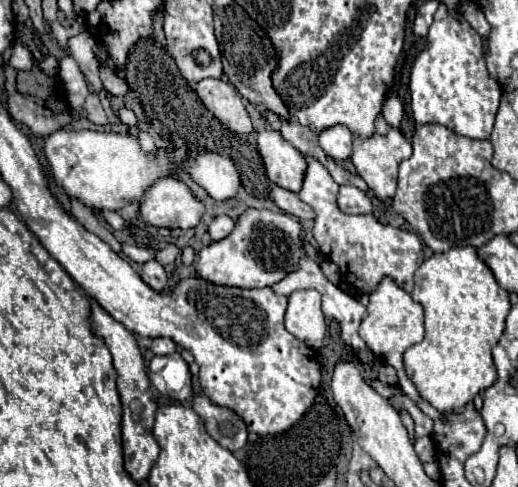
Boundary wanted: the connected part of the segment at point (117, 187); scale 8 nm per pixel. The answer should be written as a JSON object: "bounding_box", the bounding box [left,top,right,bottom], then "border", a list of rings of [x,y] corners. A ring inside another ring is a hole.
{"bounding_box":[44,131,172,211],"border":[[[54,131],[44,143],[44,155],[58,187],[86,207],[98,211],[118,211],[138,201],[156,179],[172,175],[170,159],[164,151],[144,153],[136,135],[102,133],[102,131]]]}

